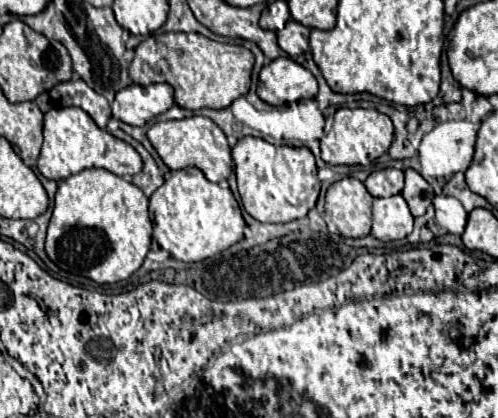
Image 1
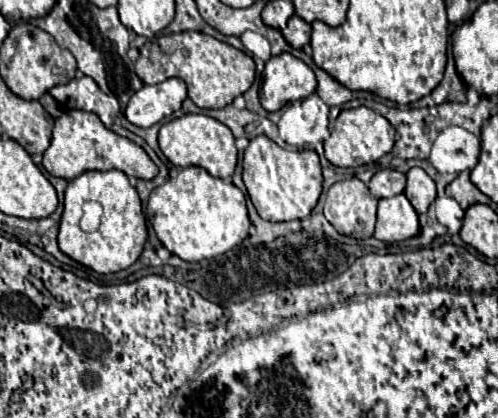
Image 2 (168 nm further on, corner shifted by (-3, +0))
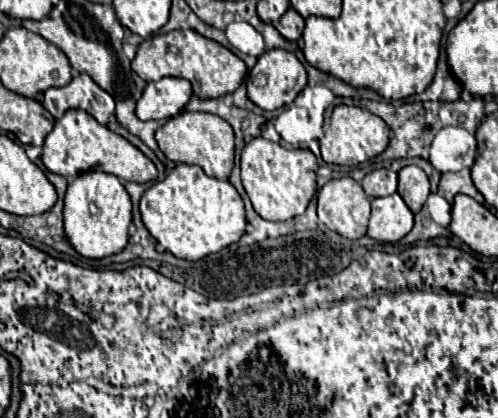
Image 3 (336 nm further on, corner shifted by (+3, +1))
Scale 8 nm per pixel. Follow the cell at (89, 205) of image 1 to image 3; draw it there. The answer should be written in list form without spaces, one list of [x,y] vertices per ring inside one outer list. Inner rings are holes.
[[[88,171],[78,175],[66,189],[64,197],[64,233],[76,253],[86,259],[104,259],[116,255],[128,245],[128,227],[132,223],[132,201],[124,185],[116,175]],[[94,201],[98,207],[96,215],[86,211],[88,203]]]

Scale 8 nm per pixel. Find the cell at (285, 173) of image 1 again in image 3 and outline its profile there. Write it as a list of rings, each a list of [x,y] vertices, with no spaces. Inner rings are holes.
[[[264,137],[246,143],[240,159],[242,183],[254,211],[266,221],[288,221],[302,215],[316,193],[316,157],[310,149],[284,149]]]

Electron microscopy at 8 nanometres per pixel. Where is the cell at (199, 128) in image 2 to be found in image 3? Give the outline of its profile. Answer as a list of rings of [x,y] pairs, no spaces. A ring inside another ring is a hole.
[[[182,111],[176,117],[170,117],[158,131],[156,141],[160,151],[174,163],[188,163],[198,165],[204,169],[208,177],[228,179],[234,167],[234,131],[232,127],[220,119],[218,115],[210,113],[188,113]]]

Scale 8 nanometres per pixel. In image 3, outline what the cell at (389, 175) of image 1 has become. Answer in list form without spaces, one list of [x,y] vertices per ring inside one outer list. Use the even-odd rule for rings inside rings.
[[[376,169],[376,171],[370,171],[360,181],[360,185],[366,191],[366,195],[370,195],[370,197],[386,197],[386,195],[396,193],[398,173],[392,169]]]

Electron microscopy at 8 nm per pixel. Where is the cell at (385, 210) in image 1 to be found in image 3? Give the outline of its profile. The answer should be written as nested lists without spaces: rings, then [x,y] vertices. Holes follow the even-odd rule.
[[[398,193],[372,199],[372,217],[368,225],[368,235],[376,241],[394,243],[402,239],[412,229],[412,211],[406,207]]]

